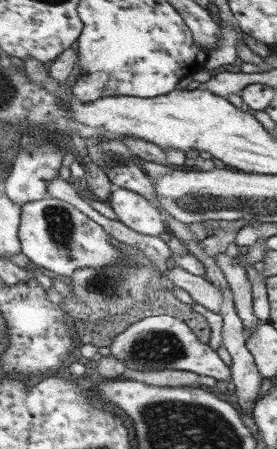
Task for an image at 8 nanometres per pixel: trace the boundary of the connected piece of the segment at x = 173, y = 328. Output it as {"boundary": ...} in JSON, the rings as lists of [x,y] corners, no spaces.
{"boundary":[[[155,312],[151,317],[131,324],[113,338],[109,347],[112,356],[131,370],[187,370],[201,376],[211,376],[217,381],[232,382],[230,367],[217,351],[201,342],[195,333],[191,333],[191,328],[183,320],[164,312]]]}

